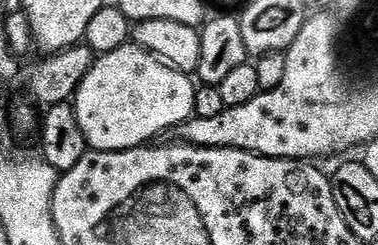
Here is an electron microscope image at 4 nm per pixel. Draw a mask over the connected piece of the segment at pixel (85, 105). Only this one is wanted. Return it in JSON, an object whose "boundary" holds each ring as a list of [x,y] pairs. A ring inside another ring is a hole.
{"boundary":[[[128,43],[117,51],[102,54],[85,75],[73,98],[77,123],[81,123],[81,131],[94,152],[120,153],[126,149],[137,149],[154,142],[158,138],[155,136],[166,129],[178,130],[180,125],[195,116],[193,99],[196,88],[196,82],[188,74],[166,65],[139,45]]]}

